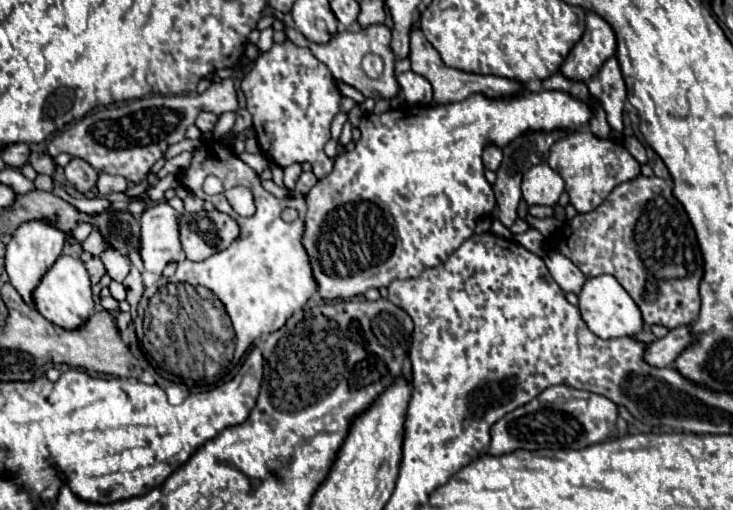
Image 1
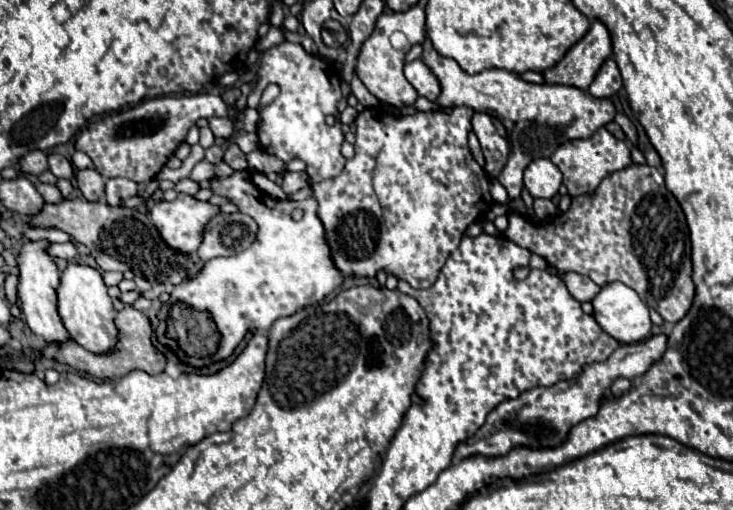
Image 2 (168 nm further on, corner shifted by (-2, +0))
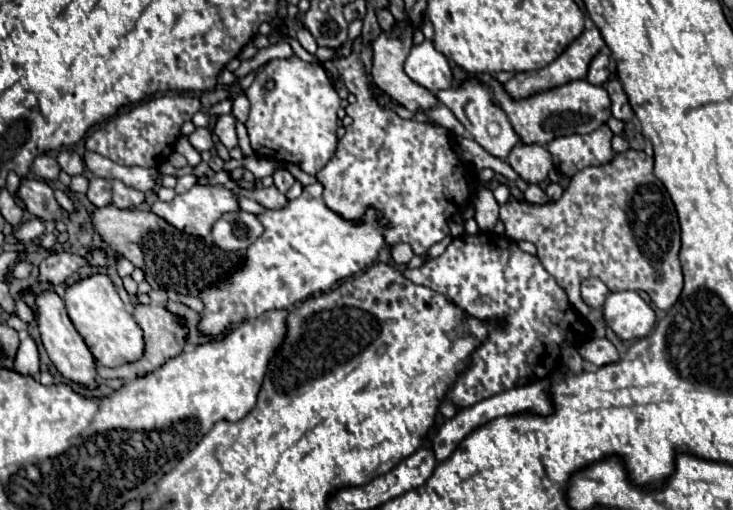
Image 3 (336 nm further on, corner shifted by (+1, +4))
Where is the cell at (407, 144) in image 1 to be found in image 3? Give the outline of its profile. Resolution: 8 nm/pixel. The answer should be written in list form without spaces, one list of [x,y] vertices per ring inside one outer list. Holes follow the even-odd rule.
[[[362,35],[354,39],[350,55],[334,57],[332,61],[340,71],[340,79],[344,81],[348,91],[356,95],[356,103],[346,107],[346,113],[354,119],[354,123],[346,127],[346,135],[338,141],[338,149],[332,161],[328,161],[328,165],[316,175],[316,179],[324,185],[324,201],[332,211],[352,221],[362,219],[364,211],[370,205],[376,207],[382,217],[392,223],[392,227],[386,231],[386,245],[396,245],[404,241],[412,245],[416,255],[424,255],[434,243],[450,235],[446,219],[466,207],[468,195],[472,195],[472,177],[468,179],[468,169],[454,153],[452,137],[444,127],[406,121],[398,117],[394,109],[384,107],[378,101],[372,89],[372,47],[362,39]]]

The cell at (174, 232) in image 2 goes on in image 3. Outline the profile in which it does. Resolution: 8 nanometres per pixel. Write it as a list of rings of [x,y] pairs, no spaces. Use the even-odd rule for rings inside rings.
[[[194,185],[188,193],[176,195],[170,203],[164,201],[156,201],[152,205],[154,213],[160,215],[162,219],[166,219],[170,225],[174,225],[176,229],[190,233],[190,235],[198,235],[198,237],[208,237],[212,231],[212,225],[230,211],[238,211],[238,195],[232,189],[226,189],[224,185]]]

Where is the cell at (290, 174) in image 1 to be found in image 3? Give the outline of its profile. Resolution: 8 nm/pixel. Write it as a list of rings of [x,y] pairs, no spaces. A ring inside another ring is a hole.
[[[278,169],[278,171],[274,171],[274,185],[276,185],[276,189],[280,191],[280,193],[286,193],[292,185],[294,185],[294,177],[286,171],[286,169]]]

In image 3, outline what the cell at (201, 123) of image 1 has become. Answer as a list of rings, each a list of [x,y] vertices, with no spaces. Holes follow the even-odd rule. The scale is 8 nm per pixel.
[[[220,115],[216,125],[214,125],[214,133],[220,137],[222,145],[226,149],[234,149],[238,145],[238,135],[236,135],[236,121],[232,115]]]

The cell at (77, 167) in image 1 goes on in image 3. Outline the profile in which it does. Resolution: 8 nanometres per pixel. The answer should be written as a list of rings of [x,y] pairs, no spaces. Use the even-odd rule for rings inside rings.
[[[92,177],[86,195],[88,195],[88,199],[90,199],[96,207],[112,205],[112,183],[110,183],[108,179]]]

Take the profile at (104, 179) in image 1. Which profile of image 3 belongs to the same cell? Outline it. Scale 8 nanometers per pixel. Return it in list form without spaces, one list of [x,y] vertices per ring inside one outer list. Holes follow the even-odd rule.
[[[112,181],[112,187],[114,187],[114,205],[118,209],[132,209],[132,207],[138,207],[140,203],[144,203],[144,193],[138,191],[138,189],[132,189],[132,187],[126,187],[122,181]]]

